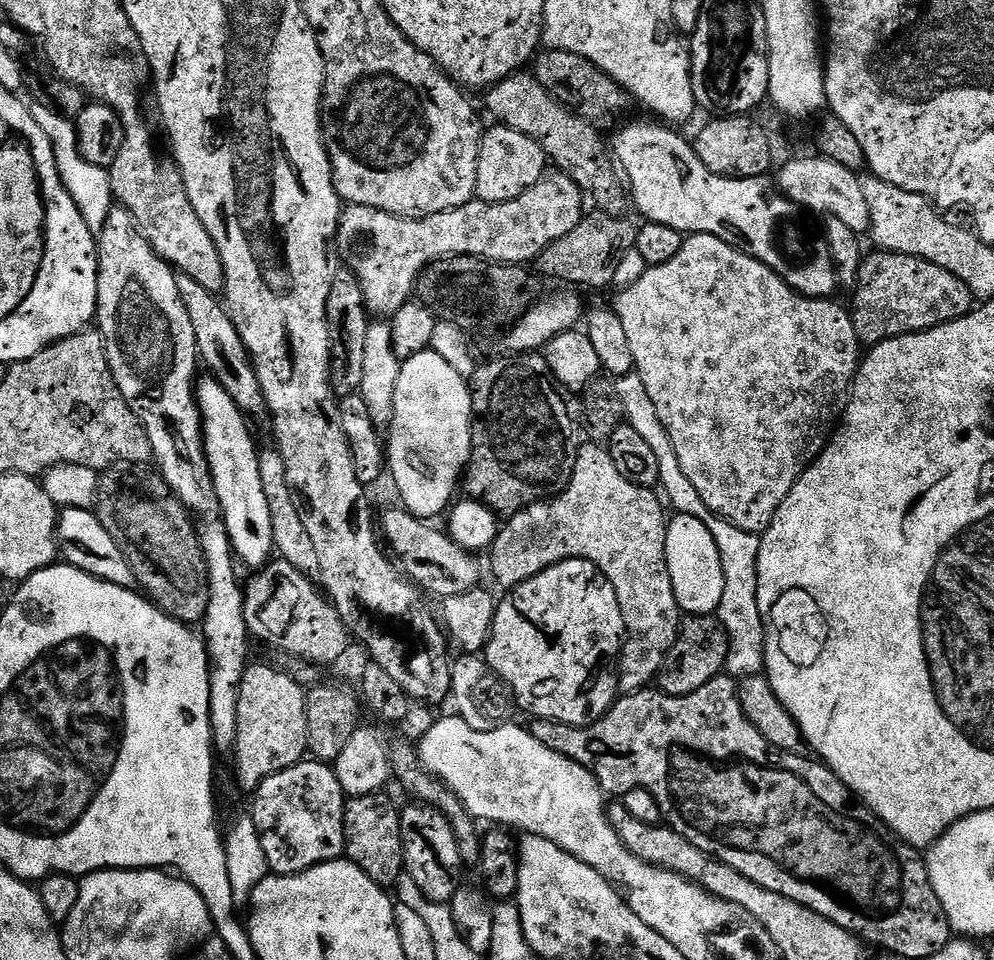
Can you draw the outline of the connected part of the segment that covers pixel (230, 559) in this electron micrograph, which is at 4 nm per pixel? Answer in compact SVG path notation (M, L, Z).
M119 206L113 207L111 214L106 218L106 222L98 234L96 265L98 266L98 298L96 299L96 315L94 320L98 325L98 331L100 331L104 339L104 349L106 350L108 365L112 371L112 381L116 383L120 393L127 398L130 410L134 410L134 414L142 422L142 426L146 430L146 438L150 438L152 460L159 471L160 477L168 483L172 488L172 493L183 502L185 508L187 508L189 513L196 519L196 536L200 540L200 549L204 555L206 574L208 575L208 609L202 621L202 635L208 649L212 747L219 755L221 752L222 755L231 757L236 751L236 739L238 738L238 698L240 697L240 687L242 686L244 669L247 668L250 663L250 657L248 657L248 640L250 641L250 633L246 626L246 614L244 613L244 588L242 587L242 580L240 584L239 578L236 577L238 561L232 551L232 543L228 537L226 522L222 519L220 499L216 491L212 489L212 471L208 465L206 450L204 449L204 420L200 416L200 407L196 404L196 383L198 380L198 375L196 376L196 364L198 368L198 353L196 351L196 339L194 338L194 325L191 324L190 318L186 314L186 306L182 306L182 298L178 294L178 282L176 281L177 273L174 271L171 264L167 264L167 262L156 253L150 246L150 242L146 242L143 232L141 232L140 227L136 225L136 219L132 217L125 208Z

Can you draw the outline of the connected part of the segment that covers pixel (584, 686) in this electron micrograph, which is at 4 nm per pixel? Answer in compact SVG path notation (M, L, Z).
M563 560L522 582L505 596L508 597L496 605L488 647L482 653L484 659L508 685L519 711L521 708L538 720L585 728L598 716L592 704L601 704L601 709L607 710L618 696L620 649L624 647L626 633L614 586L610 586L606 574L594 562Z

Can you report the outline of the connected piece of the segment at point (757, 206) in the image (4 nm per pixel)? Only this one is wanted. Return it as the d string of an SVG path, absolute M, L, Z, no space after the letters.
M628 124L610 140L611 155L630 189L631 203L632 200L636 203L636 208L644 215L645 221L670 226L685 234L705 232L714 238L722 238L722 242L770 266L774 274L782 277L794 291L801 292L803 296L832 298L837 295L836 267L830 258L828 243L824 241L817 225L815 228L814 225L808 224L809 217L805 209L774 188L772 192L767 179L755 176L737 180L714 174L698 158L695 147L689 141L687 144L676 133L679 131L656 124Z

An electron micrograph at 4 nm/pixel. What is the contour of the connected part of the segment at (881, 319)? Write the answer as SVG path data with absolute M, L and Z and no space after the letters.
M883 250L869 251L861 260L860 272L856 275L856 287L851 296L850 311L854 330L864 346L875 346L883 340L893 340L899 336L909 336L911 332L925 332L949 324L968 315L974 307L970 286L966 286L962 278L950 274L950 270L942 270L942 266L934 266L934 262L926 262L917 256Z

